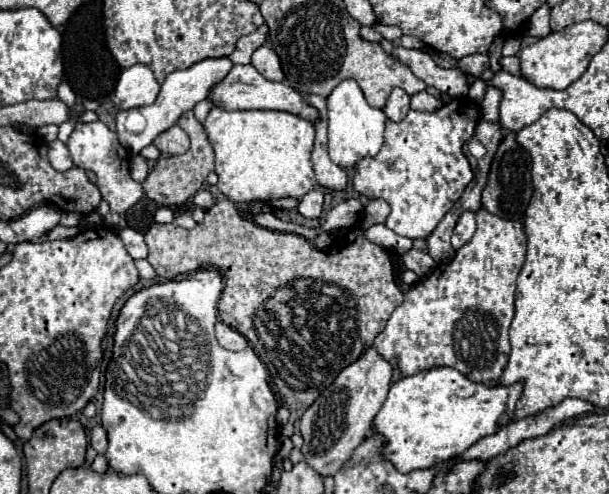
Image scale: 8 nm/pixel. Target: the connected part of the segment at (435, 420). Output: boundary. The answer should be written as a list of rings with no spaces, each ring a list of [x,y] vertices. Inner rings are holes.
[[[433,367],[391,385],[383,409],[373,419],[371,431],[385,439],[381,453],[401,473],[433,469],[435,463],[459,457],[473,443],[507,425],[513,419],[521,393],[521,383],[509,387],[483,385],[469,381],[457,369]]]

